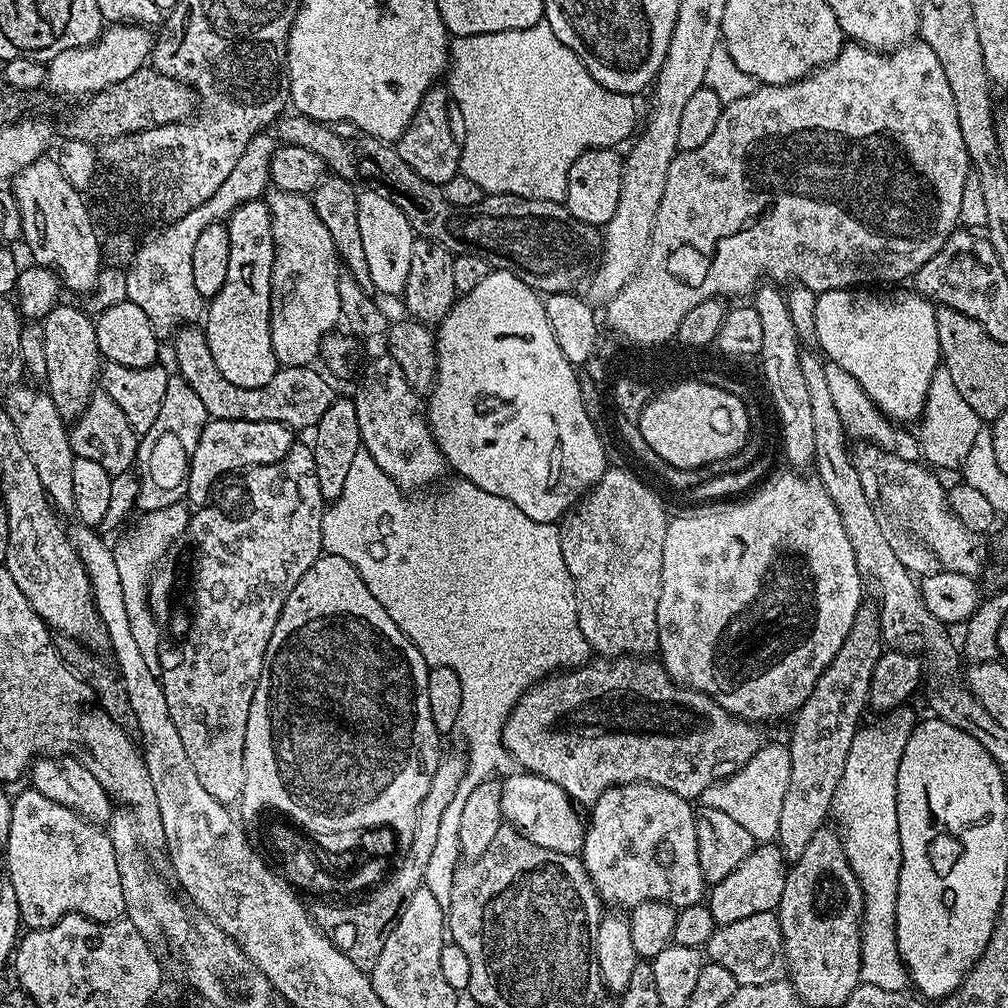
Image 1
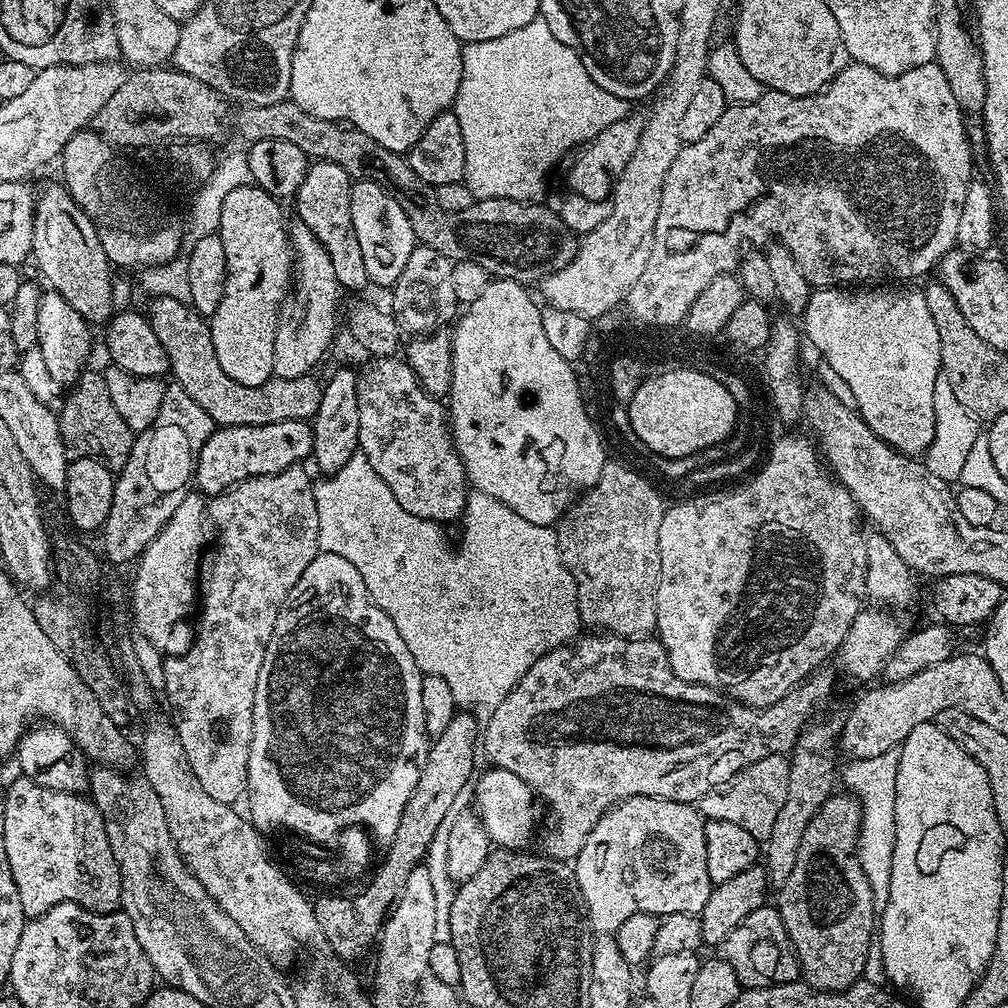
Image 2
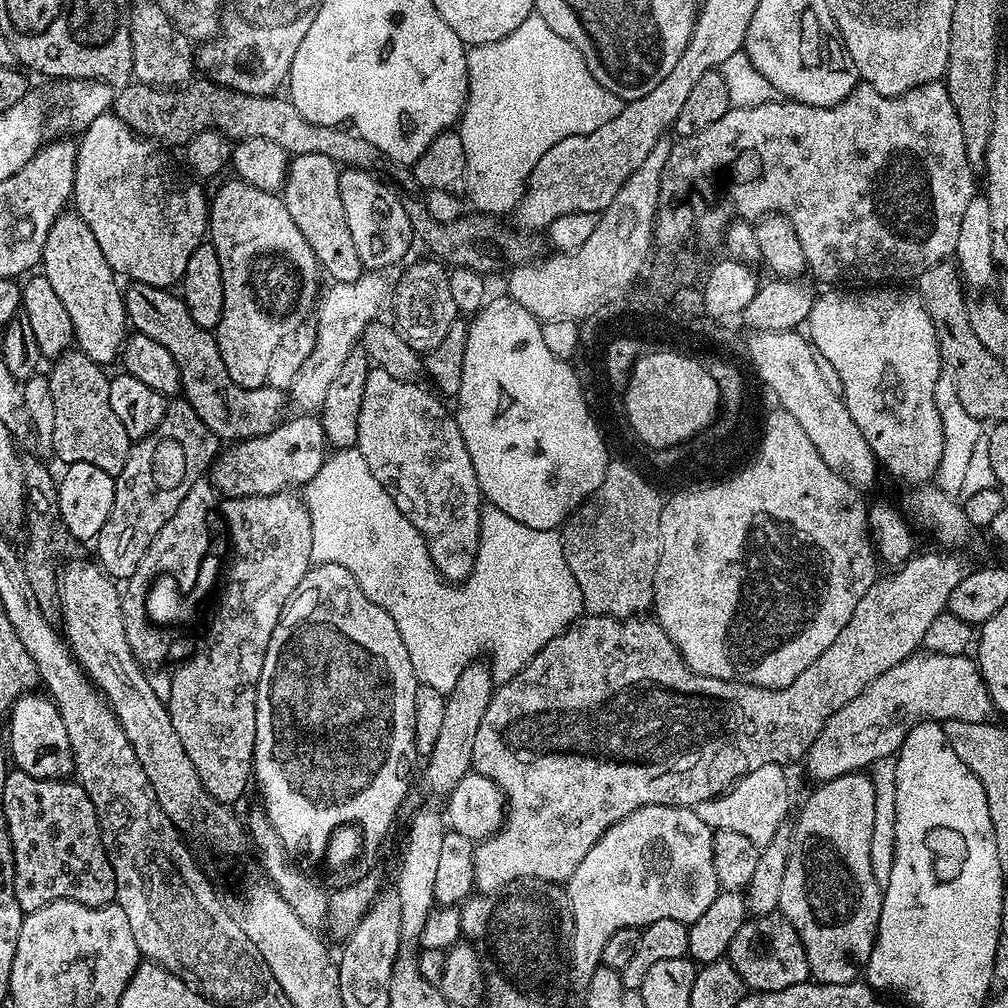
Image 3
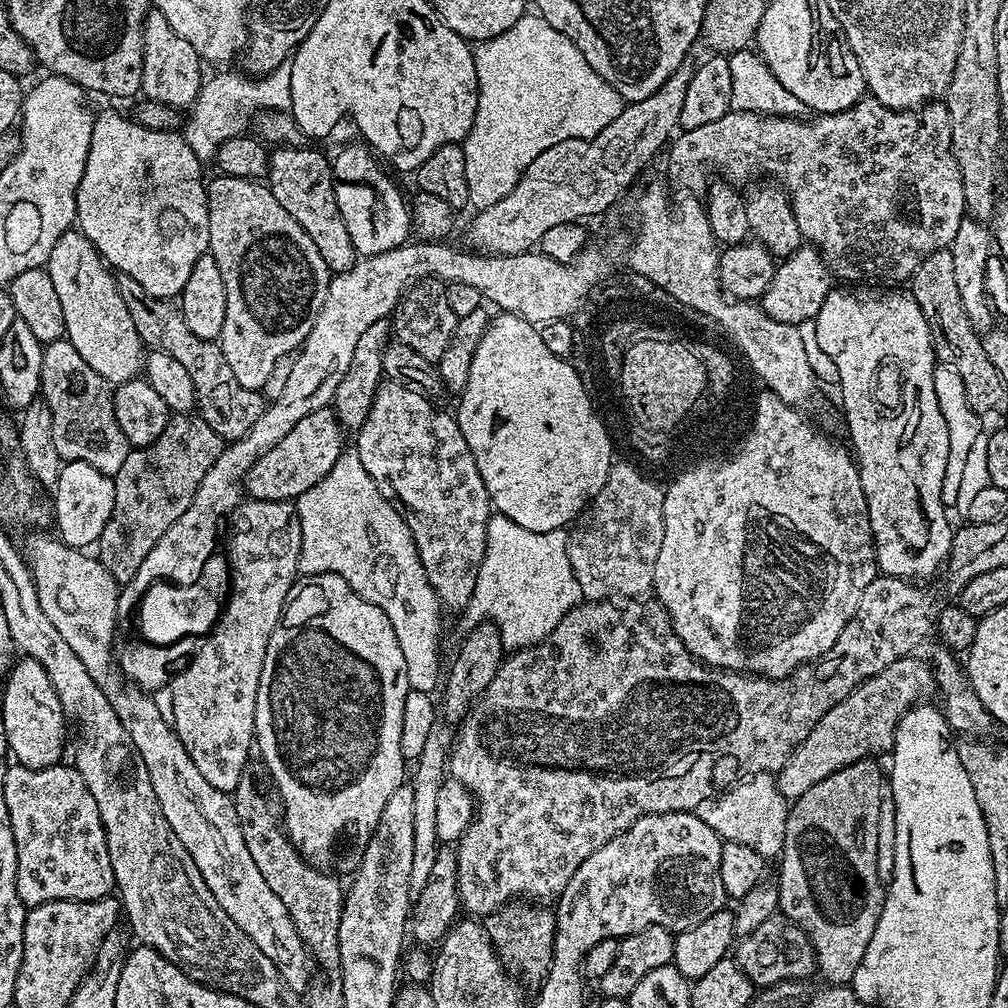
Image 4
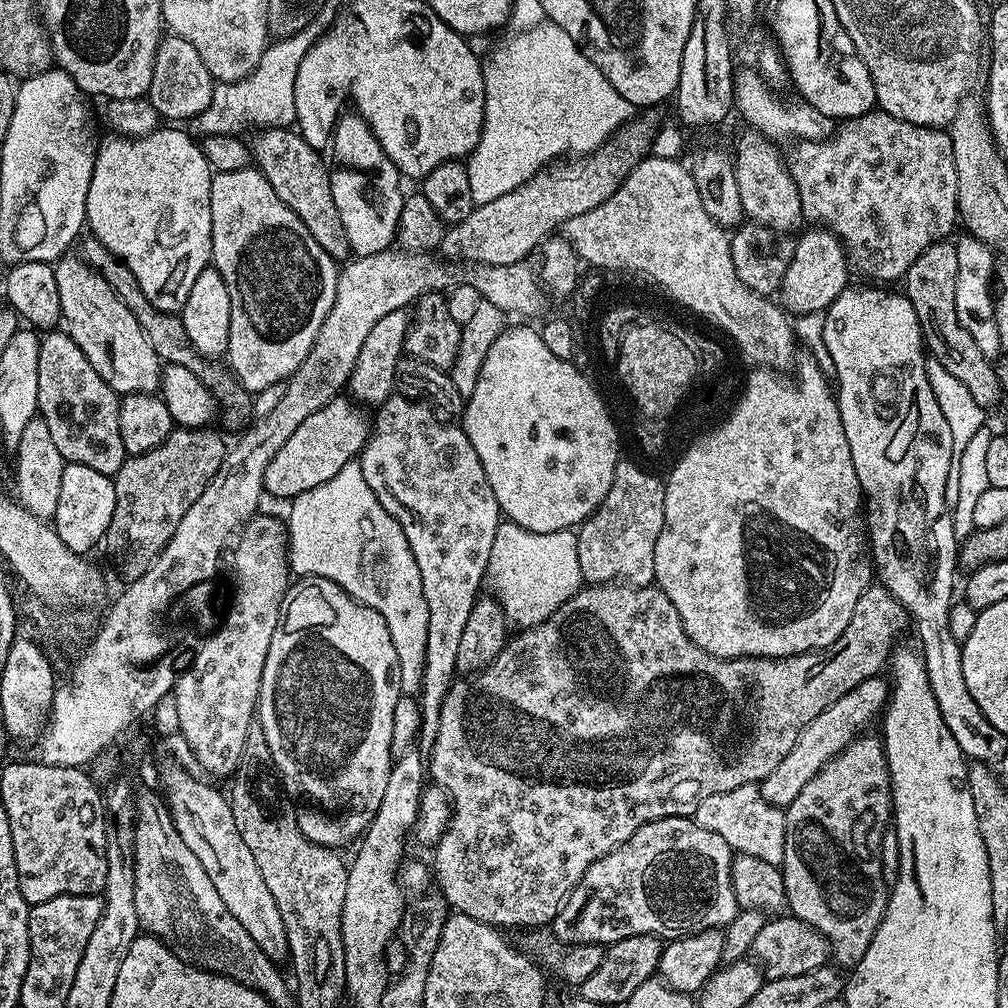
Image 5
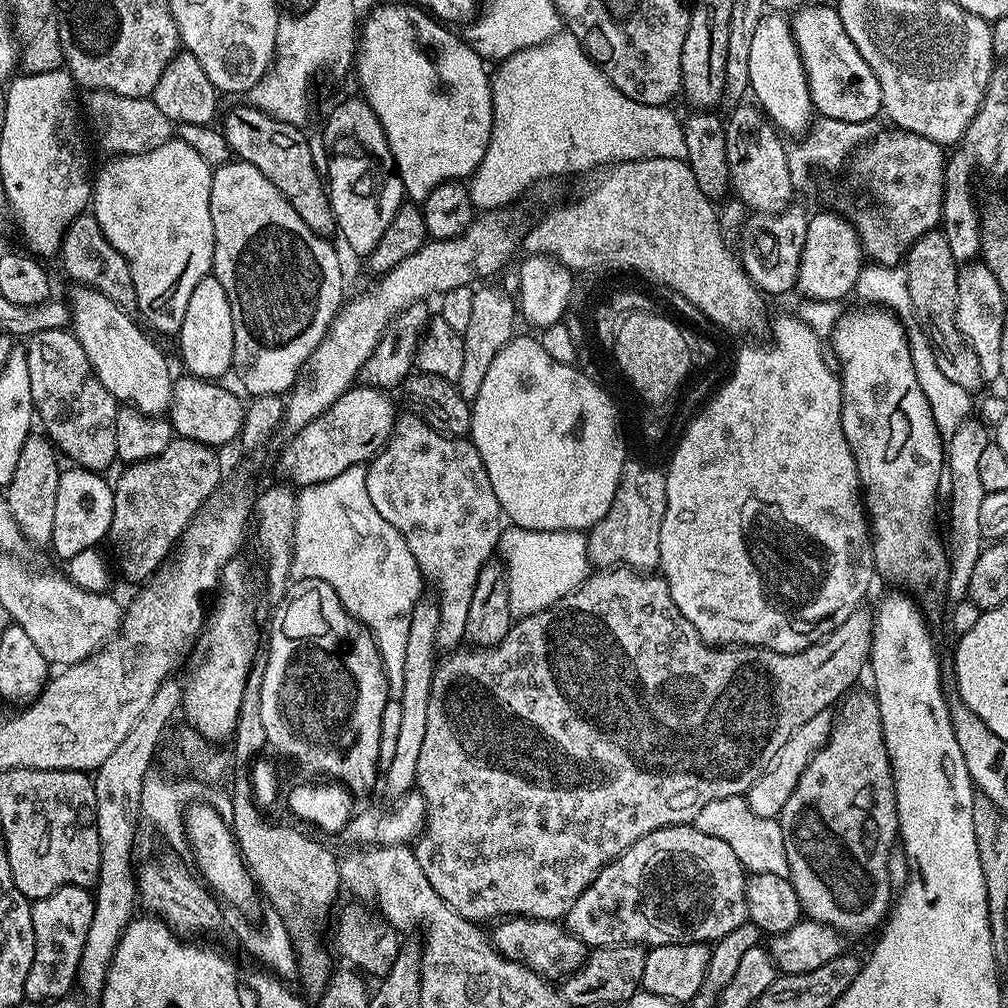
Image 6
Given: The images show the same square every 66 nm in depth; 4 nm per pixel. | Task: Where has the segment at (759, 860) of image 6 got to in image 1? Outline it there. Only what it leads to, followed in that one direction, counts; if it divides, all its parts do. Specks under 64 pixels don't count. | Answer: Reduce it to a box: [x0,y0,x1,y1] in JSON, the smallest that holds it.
[698,742,790,842]

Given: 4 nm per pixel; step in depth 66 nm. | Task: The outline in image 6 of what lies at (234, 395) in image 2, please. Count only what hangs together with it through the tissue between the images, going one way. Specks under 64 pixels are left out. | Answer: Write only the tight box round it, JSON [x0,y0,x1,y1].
[58,214,136,314]

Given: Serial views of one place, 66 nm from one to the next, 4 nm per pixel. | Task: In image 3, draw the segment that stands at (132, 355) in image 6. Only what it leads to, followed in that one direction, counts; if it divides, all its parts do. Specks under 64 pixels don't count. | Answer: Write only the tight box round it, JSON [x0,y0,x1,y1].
[42,210,129,366]

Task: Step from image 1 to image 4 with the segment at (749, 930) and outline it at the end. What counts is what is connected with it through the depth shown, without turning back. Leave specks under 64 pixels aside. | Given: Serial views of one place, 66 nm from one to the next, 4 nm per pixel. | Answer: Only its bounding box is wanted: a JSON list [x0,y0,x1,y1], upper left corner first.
[734,914,817,990]

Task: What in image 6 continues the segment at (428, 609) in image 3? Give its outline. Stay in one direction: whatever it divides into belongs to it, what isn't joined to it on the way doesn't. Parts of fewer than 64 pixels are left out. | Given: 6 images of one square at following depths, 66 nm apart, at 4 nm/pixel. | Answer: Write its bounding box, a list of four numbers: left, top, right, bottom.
[292,466,590,682]

